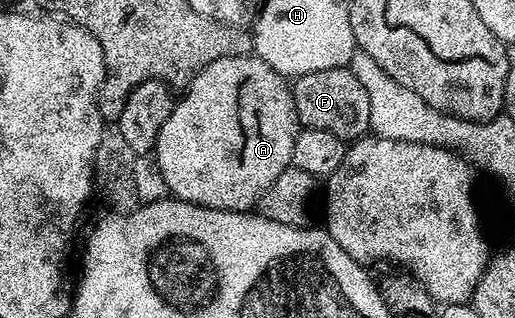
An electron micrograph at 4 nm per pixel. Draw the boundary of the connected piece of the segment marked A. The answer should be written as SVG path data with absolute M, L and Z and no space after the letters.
M255 53L239 55L238 57L222 57L222 61L210 61L210 65L206 65L206 69L199 71L181 95L184 96L181 99L179 96L175 100L170 117L166 117L166 125L162 125L162 129L158 133L154 152L158 169L162 173L162 177L166 177L169 192L184 203L196 203L199 207L222 209L223 211L251 212L259 204L260 198L266 193L266 189L270 189L270 185L274 185L274 181L278 181L278 173L282 173L287 167L292 166L294 141L296 134L302 128L294 109L294 97L289 80L278 74L270 65L266 65L266 61L262 61Z

